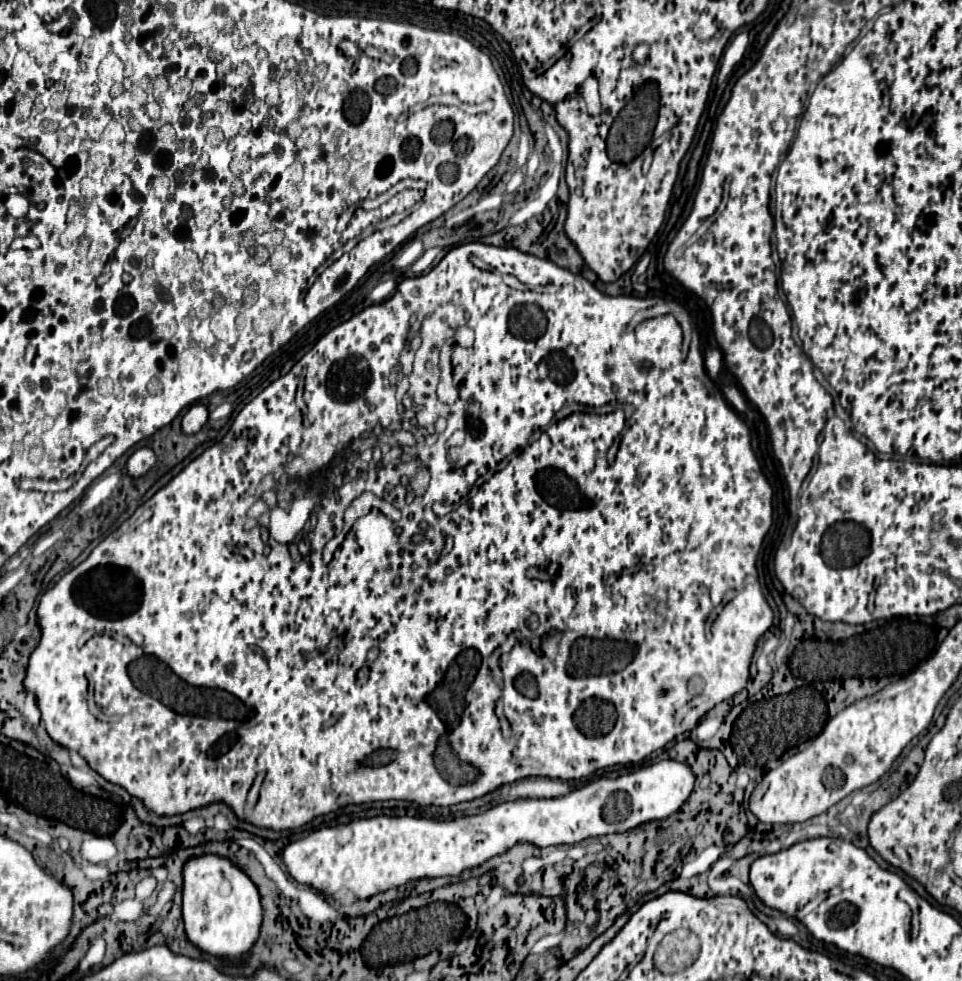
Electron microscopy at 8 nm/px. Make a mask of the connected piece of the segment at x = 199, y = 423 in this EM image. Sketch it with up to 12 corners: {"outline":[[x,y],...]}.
{"outline":[[196,403],[182,419],[186,435],[198,433],[208,421],[208,407]]}

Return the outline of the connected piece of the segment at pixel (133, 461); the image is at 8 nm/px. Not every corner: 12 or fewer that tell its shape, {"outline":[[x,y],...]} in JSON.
{"outline":[[140,447],[126,463],[126,475],[140,477],[156,463],[154,451]]}

